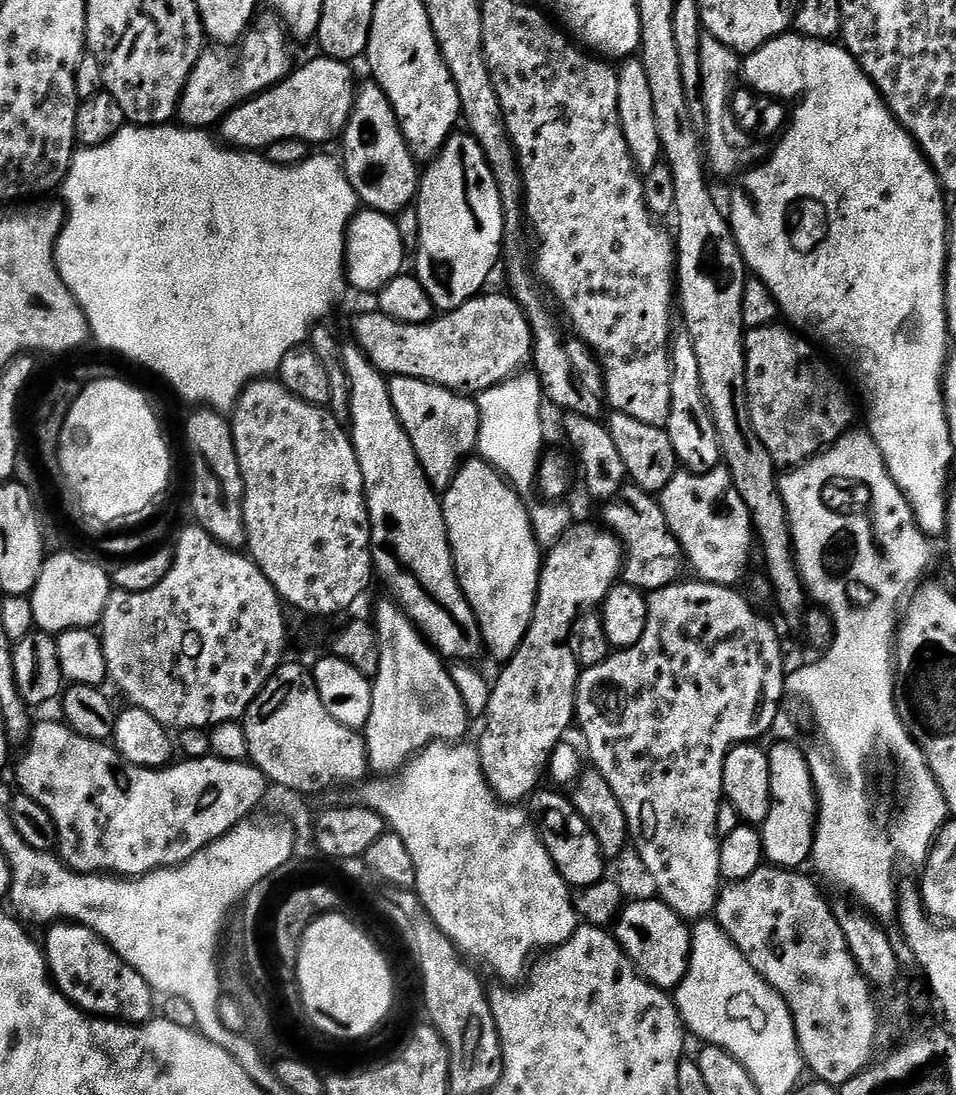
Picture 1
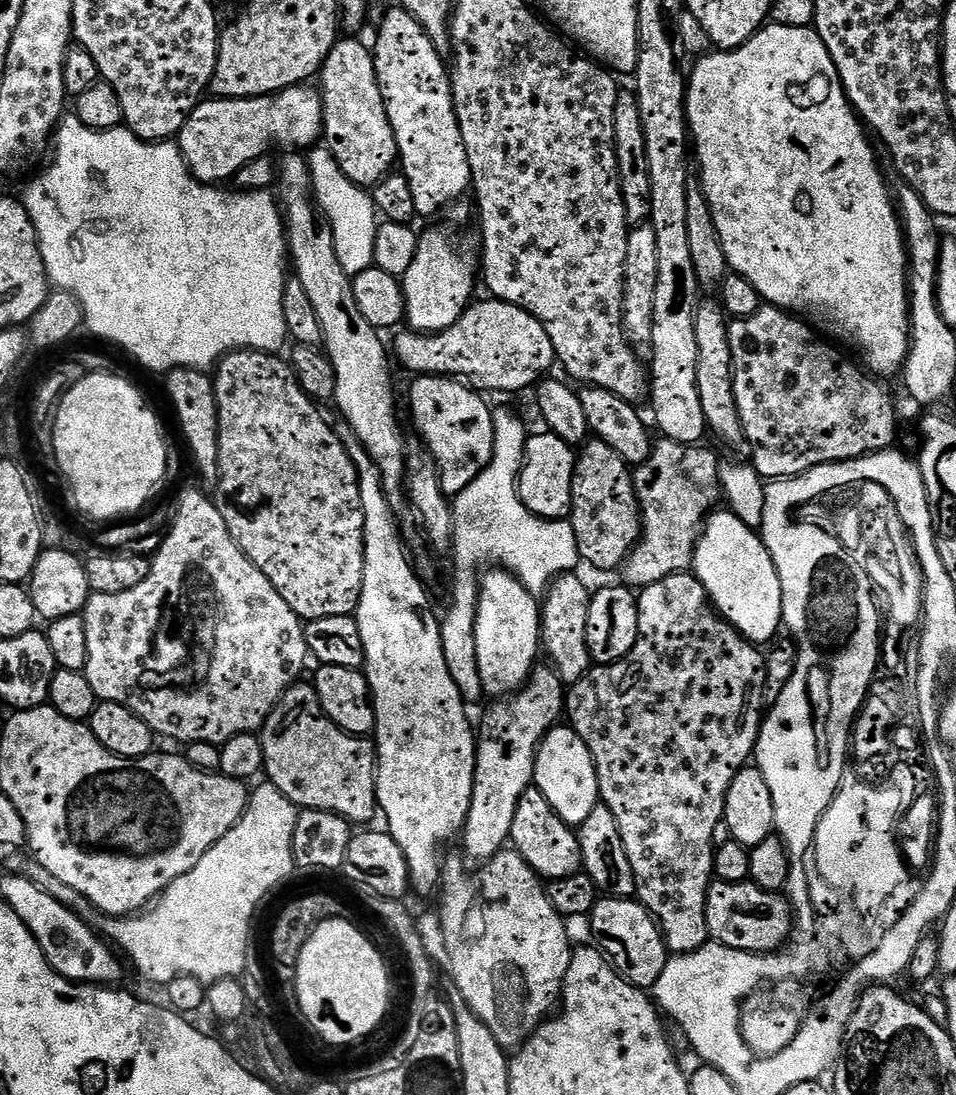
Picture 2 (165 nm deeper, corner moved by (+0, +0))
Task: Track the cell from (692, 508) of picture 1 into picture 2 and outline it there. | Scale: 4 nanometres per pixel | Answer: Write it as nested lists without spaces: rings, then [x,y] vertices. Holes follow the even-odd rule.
[[[660,438],[653,443],[650,458],[635,469],[636,497],[644,530],[622,565],[627,587],[643,590],[693,567],[701,531],[719,505],[716,503],[722,500],[721,457],[704,447]]]

